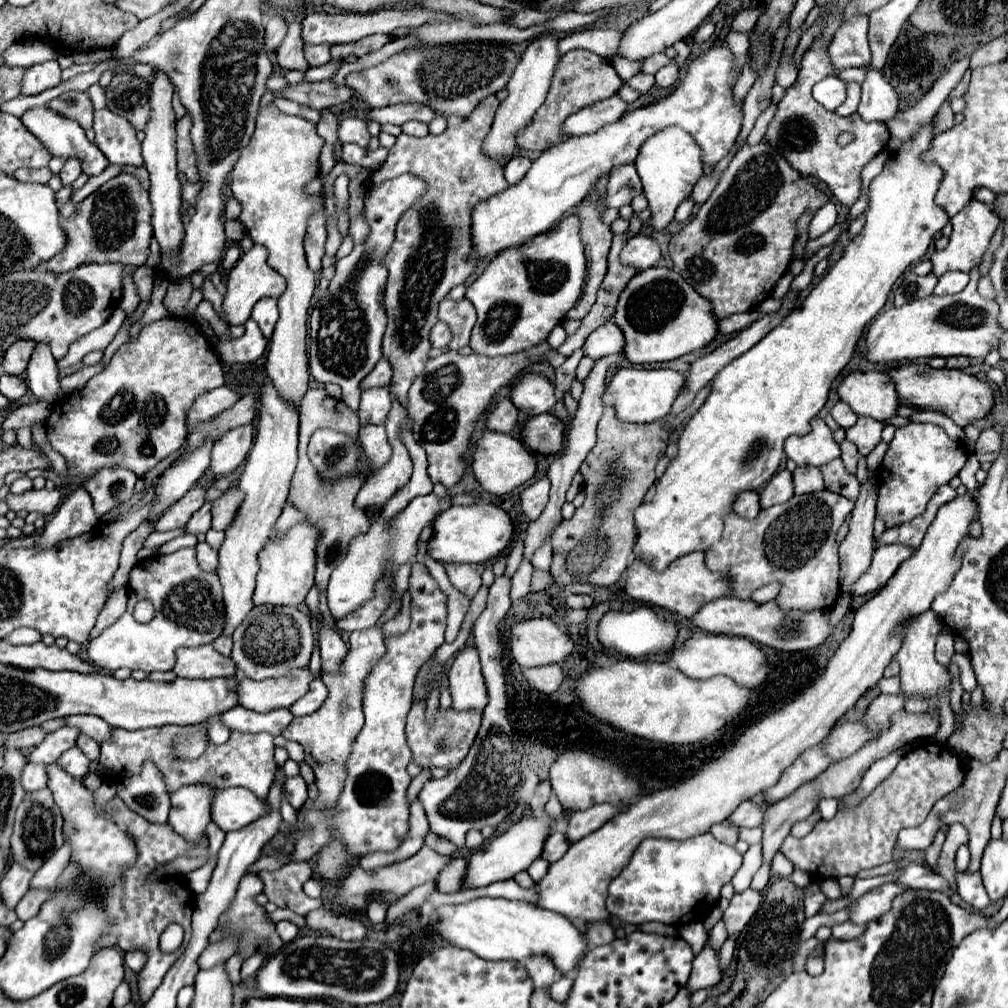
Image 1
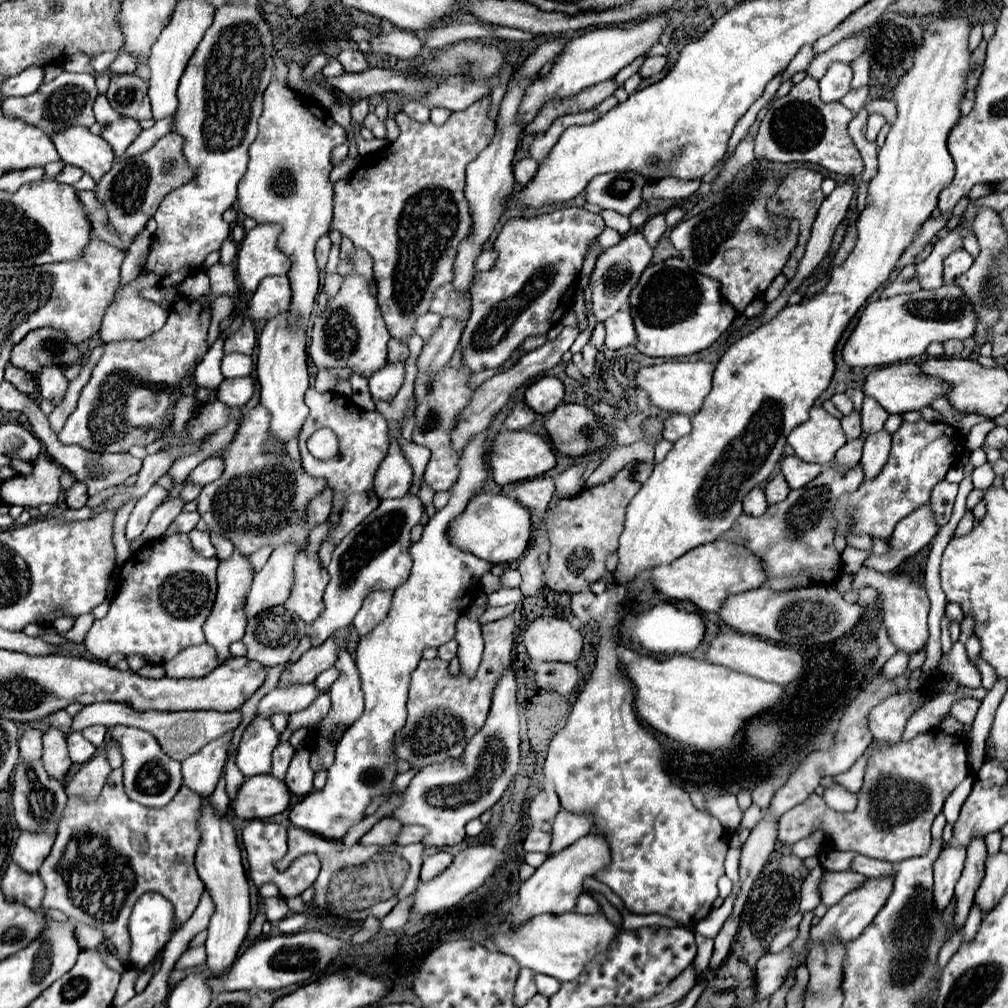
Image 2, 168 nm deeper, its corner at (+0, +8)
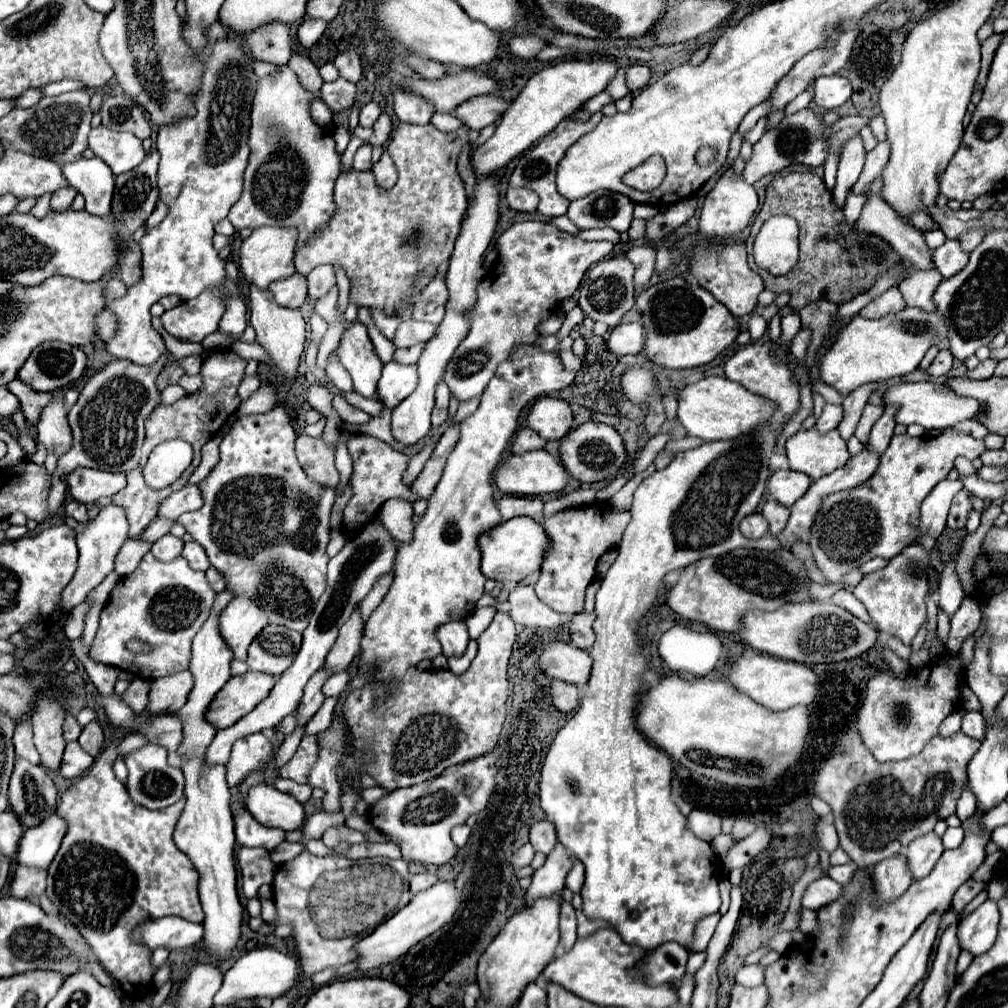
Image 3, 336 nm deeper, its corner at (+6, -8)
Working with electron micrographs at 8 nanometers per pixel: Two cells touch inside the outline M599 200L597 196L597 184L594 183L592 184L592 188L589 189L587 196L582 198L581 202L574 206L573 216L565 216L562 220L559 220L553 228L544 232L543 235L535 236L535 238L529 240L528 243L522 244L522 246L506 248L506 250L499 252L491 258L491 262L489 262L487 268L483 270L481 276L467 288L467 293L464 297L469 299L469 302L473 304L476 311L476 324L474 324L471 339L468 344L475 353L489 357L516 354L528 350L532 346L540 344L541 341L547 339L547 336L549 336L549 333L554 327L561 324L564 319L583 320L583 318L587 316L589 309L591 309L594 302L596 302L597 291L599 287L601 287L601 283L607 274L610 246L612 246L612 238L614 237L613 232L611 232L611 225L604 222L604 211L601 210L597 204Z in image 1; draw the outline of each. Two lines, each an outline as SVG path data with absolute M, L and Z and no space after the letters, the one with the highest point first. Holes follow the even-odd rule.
M592 184L592 188L581 202L577 203L573 208L573 215L577 216L580 223L580 240L584 246L584 254L586 258L586 276L581 294L578 296L577 302L568 310L566 320L583 320L587 316L589 309L596 302L597 291L601 287L601 283L605 279L608 270L608 257L610 246L612 246L611 225L604 222L604 211L599 208L597 202L600 199L597 196L597 184Z
M565 216L562 220L559 220L553 228L544 232L543 235L535 236L535 238L529 240L528 243L522 244L522 246L506 248L494 255L491 258L487 268L483 270L481 276L475 280L466 290L464 298L468 298L469 302L473 304L476 311L476 324L472 329L471 339L468 346L474 350L477 354L483 354L484 356L495 357L495 356L506 356L511 354L516 354L521 351L528 350L532 346L540 344L541 341L544 341L549 336L549 333L554 329L555 326L561 324L565 319L565 316L573 304L577 302L578 296L581 294L585 276L586 276L586 258L584 254L584 246L580 240L580 223L577 219L577 216Z

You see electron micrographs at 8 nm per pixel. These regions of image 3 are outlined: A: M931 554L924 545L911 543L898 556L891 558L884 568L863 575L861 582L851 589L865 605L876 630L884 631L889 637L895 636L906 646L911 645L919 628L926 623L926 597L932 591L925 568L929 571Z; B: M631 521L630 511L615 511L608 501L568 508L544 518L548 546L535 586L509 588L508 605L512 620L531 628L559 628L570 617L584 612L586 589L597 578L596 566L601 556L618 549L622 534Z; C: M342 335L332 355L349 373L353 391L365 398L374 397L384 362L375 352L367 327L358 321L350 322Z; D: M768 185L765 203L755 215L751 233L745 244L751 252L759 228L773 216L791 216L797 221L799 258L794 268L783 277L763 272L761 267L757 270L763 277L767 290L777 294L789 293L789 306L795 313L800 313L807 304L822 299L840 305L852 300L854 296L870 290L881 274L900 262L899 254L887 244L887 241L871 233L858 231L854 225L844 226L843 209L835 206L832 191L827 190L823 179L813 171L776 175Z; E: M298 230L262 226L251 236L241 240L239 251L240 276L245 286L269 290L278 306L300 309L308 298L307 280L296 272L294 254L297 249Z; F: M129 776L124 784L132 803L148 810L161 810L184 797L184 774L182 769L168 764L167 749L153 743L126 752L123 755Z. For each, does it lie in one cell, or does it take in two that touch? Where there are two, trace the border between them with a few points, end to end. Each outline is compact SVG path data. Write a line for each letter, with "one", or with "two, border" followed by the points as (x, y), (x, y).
A: one
B: two, border (534, 586), (535, 594), (544, 603), (552, 609), (570, 616)
C: one
D: one
E: two, border (295, 273), (283, 279), (275, 280), (266, 289)
F: one

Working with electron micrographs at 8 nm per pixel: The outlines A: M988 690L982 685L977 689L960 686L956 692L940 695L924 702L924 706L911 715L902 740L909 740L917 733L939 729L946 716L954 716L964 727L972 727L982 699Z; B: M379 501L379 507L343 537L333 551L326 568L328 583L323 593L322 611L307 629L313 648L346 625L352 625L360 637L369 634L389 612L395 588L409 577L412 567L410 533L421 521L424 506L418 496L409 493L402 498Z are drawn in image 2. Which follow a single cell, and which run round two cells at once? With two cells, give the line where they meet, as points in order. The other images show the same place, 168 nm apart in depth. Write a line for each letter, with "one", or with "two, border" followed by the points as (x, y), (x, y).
A: two, border (981, 699), (971, 696), (957, 699), (950, 706), (947, 715)
B: two, border (394, 590), (374, 588), (362, 601), (359, 609), (353, 616), (352, 624)

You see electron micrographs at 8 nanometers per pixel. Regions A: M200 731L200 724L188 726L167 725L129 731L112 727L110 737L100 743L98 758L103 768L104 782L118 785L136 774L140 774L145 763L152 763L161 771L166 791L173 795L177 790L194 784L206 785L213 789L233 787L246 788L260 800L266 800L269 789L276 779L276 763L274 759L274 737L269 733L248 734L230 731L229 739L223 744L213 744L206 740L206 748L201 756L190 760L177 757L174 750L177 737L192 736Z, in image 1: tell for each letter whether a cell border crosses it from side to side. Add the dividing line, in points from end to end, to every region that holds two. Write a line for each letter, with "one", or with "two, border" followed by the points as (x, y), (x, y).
A: one

